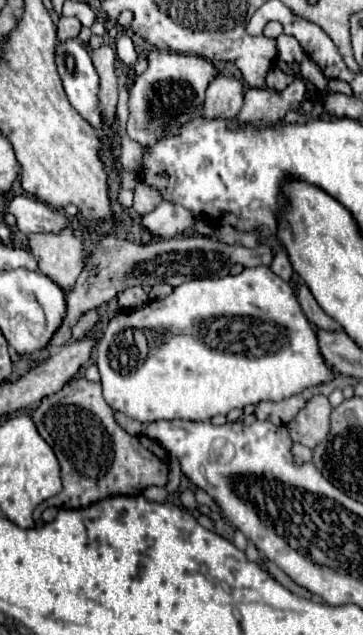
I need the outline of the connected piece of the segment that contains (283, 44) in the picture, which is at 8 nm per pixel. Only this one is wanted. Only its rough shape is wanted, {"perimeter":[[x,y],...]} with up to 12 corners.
{"perimeter":[[280,35],[278,57],[288,65],[306,59],[304,49],[290,35]]}

